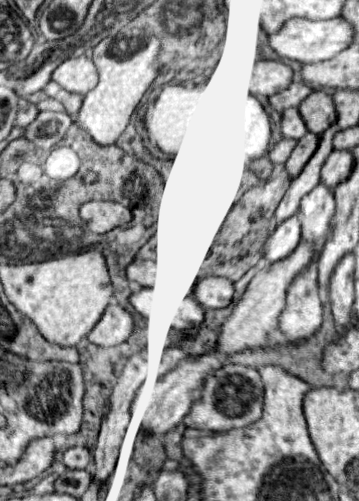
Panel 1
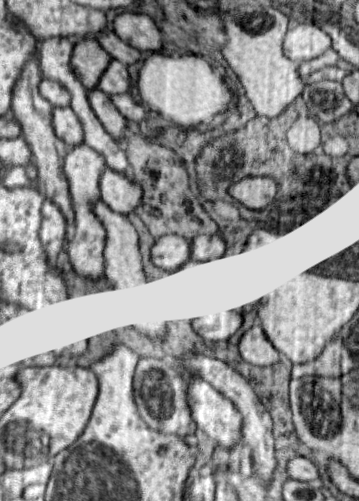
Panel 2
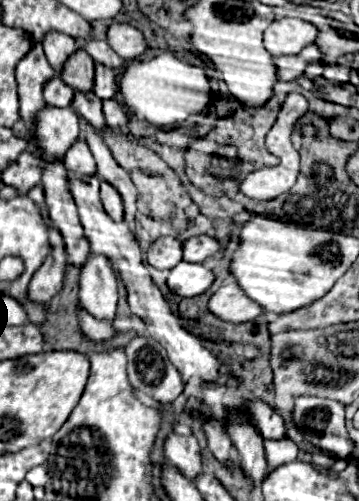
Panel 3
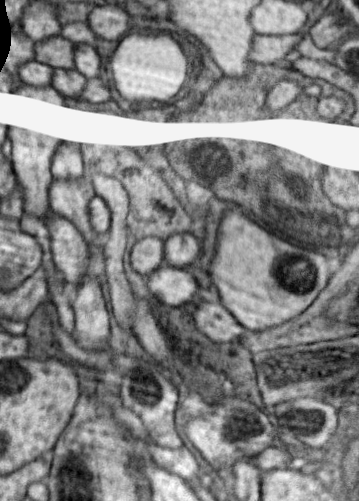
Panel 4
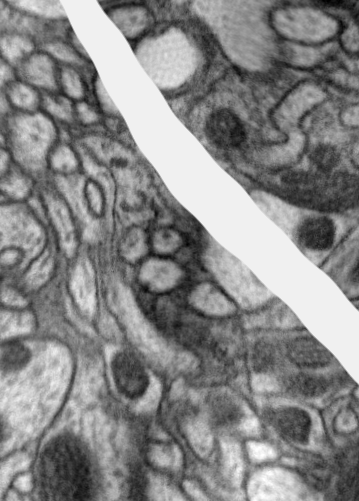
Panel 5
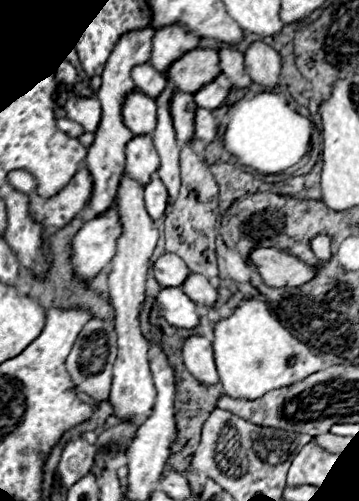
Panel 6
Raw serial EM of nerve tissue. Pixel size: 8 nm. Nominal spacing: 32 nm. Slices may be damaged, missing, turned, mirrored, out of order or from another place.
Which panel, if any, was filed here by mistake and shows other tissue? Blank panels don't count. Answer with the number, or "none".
none

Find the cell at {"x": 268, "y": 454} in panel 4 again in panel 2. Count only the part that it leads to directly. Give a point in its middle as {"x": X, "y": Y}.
{"x": 298, "y": 494}

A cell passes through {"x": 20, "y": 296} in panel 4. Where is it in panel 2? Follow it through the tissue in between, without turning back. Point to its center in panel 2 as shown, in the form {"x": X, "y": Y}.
{"x": 53, "y": 221}

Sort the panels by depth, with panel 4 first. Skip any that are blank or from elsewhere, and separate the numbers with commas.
4, 5, 3, 6, 1, 2

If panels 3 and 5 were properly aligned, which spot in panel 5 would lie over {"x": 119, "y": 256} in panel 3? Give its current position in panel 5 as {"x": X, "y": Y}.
{"x": 100, "y": 248}

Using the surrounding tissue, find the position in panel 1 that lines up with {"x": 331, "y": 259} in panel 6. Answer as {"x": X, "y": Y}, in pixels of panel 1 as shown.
{"x": 75, "y": 180}

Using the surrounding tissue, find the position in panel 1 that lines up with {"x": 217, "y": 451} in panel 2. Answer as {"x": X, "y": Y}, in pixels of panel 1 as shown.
{"x": 154, "y": 447}

